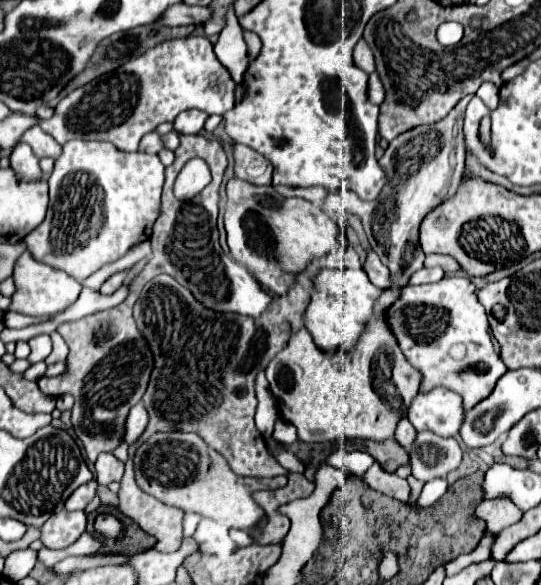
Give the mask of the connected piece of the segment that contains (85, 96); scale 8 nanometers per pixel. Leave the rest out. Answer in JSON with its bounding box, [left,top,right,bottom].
[42,36,236,152]

